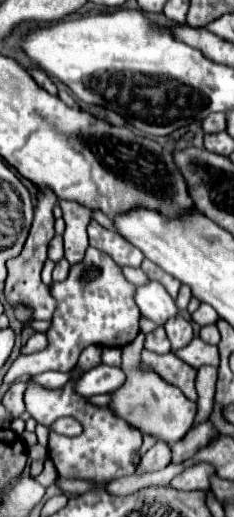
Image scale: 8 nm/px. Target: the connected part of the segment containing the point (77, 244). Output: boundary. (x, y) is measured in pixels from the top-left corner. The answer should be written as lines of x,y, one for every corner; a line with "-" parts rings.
60,201
64,221
66,221
66,231
64,231
64,257
70,263
78,263
78,259
84,257
84,251
88,249
88,235
86,227
92,219
92,213
72,201

